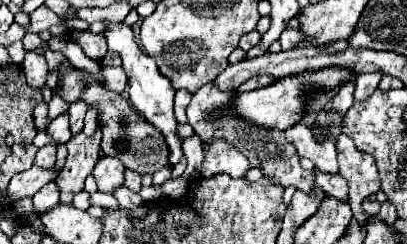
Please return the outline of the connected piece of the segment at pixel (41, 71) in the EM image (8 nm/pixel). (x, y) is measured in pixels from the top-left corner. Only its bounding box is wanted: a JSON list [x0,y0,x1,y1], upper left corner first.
[23,51,47,89]

